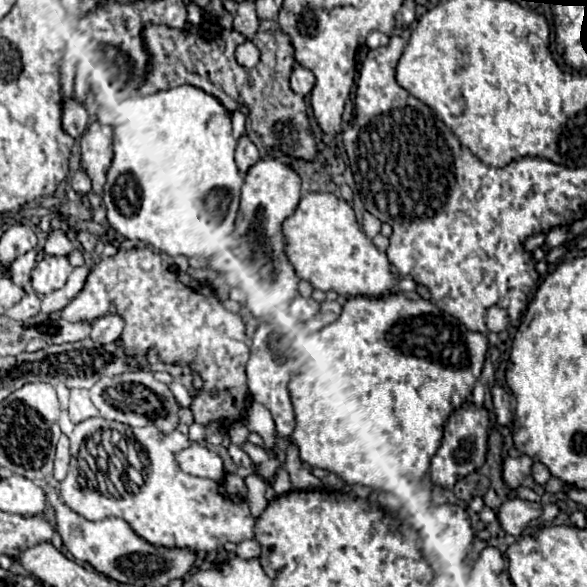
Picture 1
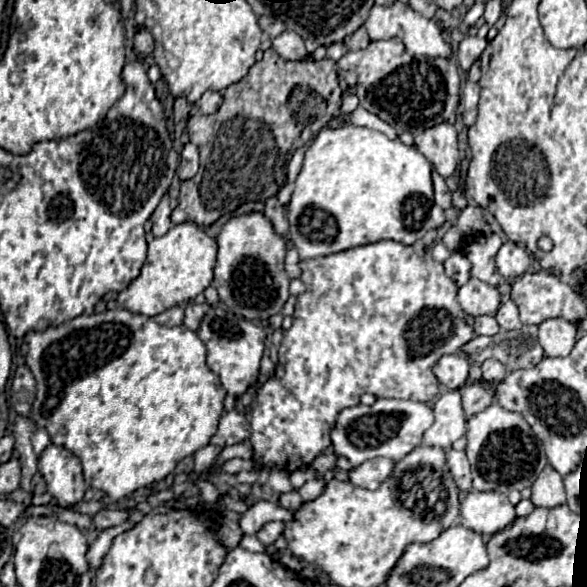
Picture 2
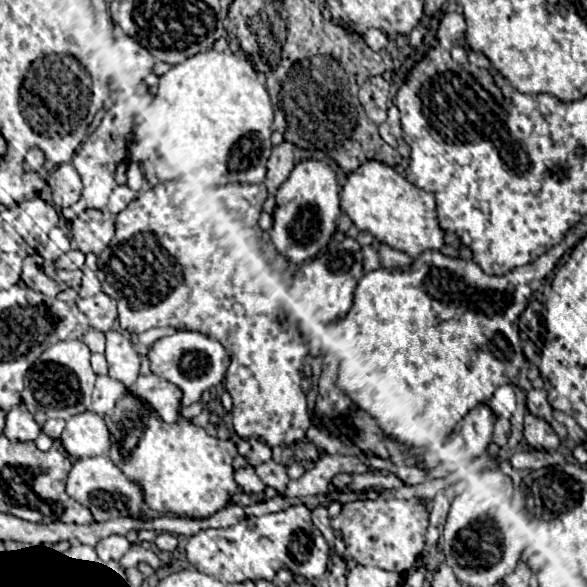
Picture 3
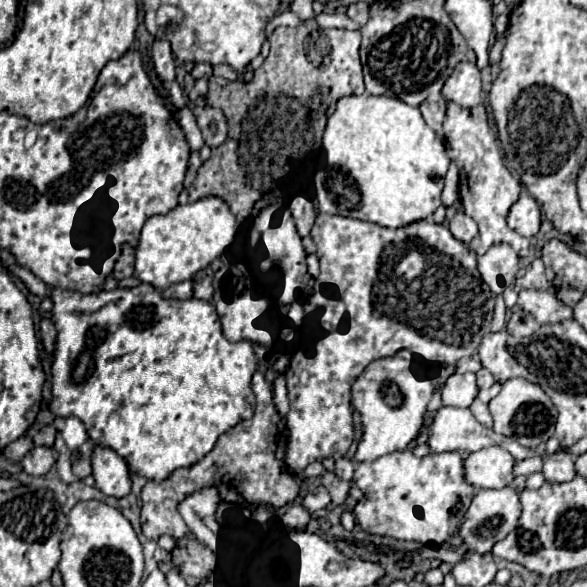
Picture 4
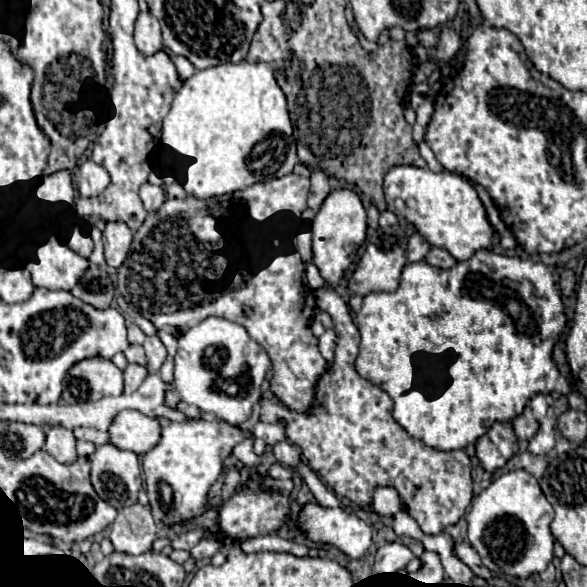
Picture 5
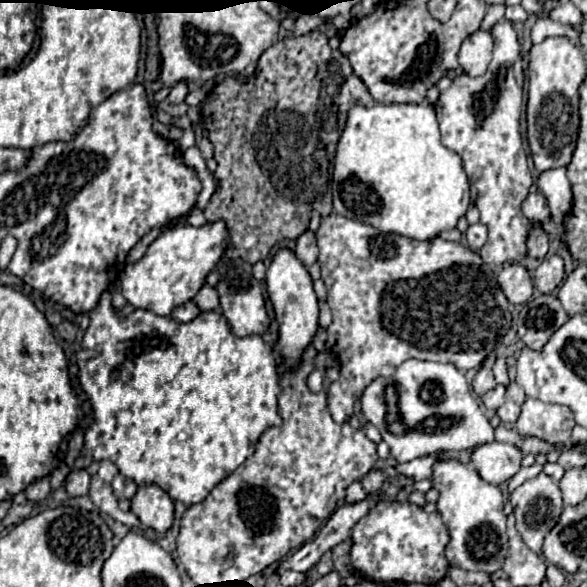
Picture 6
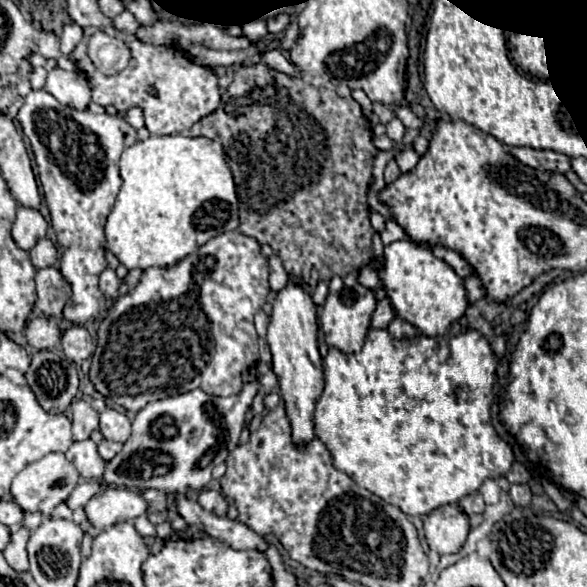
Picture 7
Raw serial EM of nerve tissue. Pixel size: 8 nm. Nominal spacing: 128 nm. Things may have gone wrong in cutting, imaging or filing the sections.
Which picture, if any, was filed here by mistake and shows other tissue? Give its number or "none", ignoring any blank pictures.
none

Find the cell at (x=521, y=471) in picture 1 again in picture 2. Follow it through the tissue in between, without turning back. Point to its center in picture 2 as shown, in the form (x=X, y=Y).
(x=0, y=482)

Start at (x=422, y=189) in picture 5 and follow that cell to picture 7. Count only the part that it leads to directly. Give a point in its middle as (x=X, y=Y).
(x=420, y=287)

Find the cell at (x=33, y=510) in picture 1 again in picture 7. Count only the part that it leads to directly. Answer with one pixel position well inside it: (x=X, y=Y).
(x=109, y=505)

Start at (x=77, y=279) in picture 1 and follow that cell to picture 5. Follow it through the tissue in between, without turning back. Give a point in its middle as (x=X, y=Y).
(x=54, y=265)

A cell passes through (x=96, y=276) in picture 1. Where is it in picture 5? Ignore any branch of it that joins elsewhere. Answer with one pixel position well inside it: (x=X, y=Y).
(x=196, y=258)

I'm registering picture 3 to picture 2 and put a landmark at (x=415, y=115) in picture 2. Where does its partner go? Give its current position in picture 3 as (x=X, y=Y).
(x=159, y=36)

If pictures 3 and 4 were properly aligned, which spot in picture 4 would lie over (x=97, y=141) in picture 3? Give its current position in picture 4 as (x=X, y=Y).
(x=498, y=172)

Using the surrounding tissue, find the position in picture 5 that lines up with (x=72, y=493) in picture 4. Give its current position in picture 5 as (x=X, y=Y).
(x=540, y=456)

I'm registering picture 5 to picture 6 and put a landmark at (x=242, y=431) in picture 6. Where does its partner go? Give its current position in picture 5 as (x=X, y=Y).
(x=399, y=383)

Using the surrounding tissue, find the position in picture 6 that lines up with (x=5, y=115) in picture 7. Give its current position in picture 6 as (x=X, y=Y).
(x=551, y=59)

